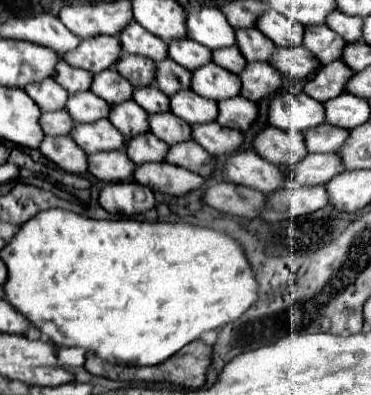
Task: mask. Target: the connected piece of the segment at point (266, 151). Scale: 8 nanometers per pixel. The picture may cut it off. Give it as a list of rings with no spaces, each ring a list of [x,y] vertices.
[[[265,127],[253,139],[255,151],[269,163],[297,163],[297,159],[305,157],[305,143],[303,133],[287,133],[277,127]]]

